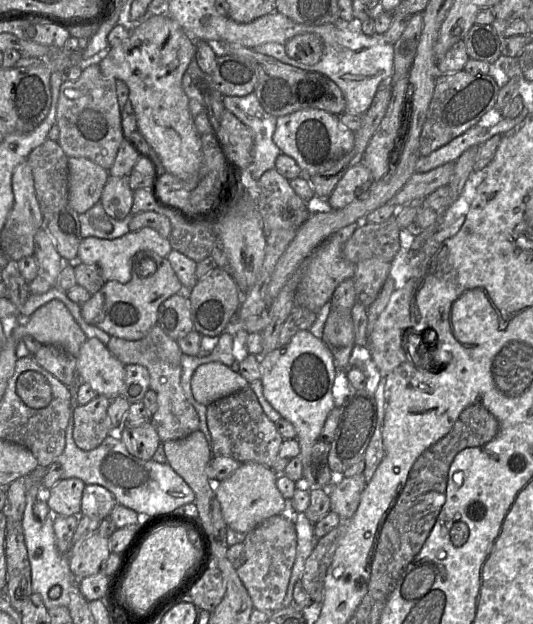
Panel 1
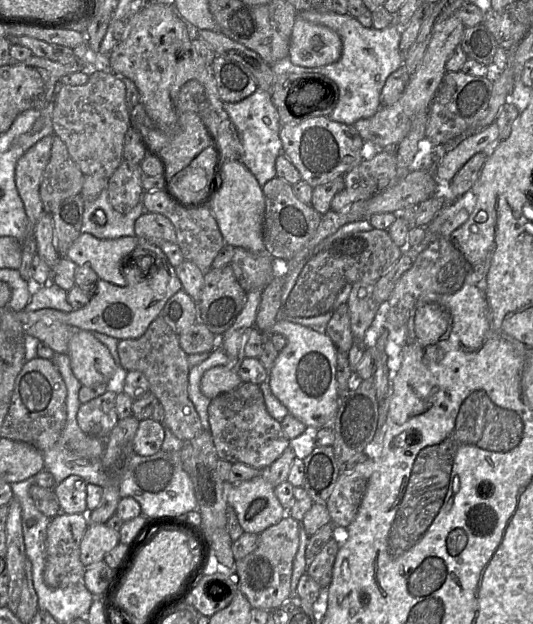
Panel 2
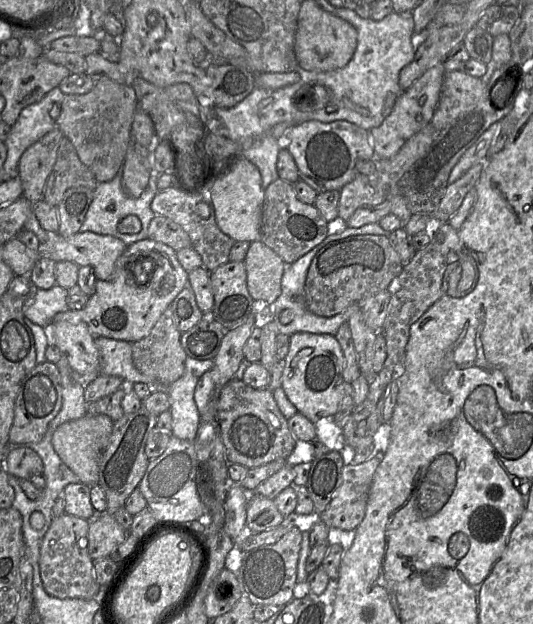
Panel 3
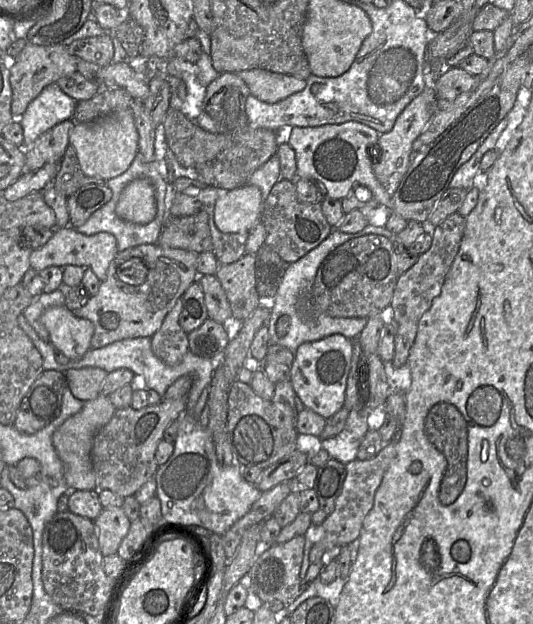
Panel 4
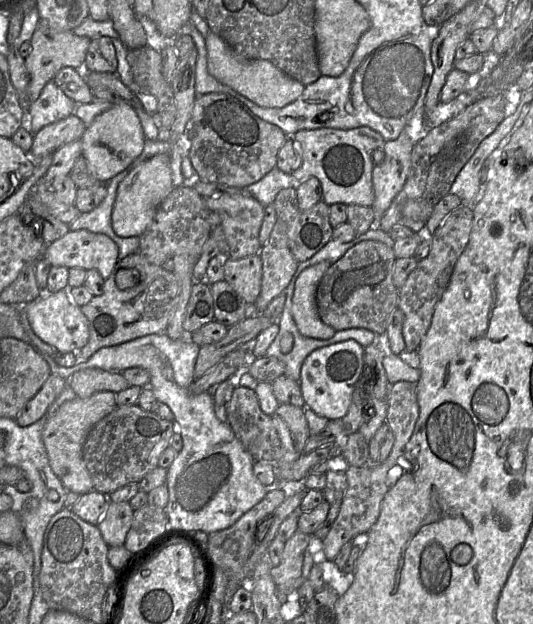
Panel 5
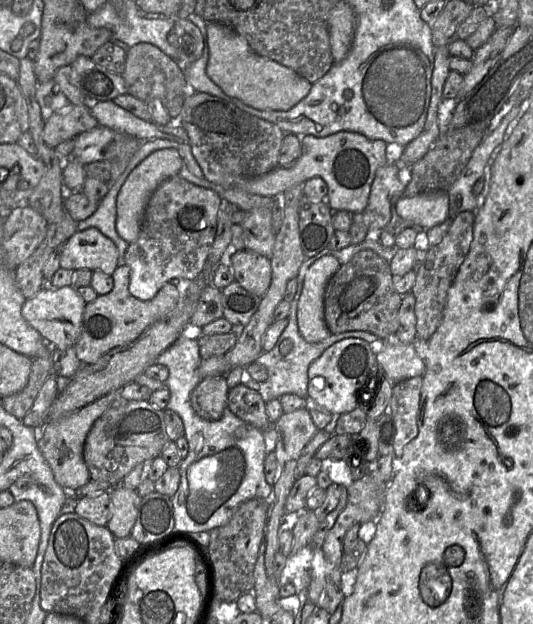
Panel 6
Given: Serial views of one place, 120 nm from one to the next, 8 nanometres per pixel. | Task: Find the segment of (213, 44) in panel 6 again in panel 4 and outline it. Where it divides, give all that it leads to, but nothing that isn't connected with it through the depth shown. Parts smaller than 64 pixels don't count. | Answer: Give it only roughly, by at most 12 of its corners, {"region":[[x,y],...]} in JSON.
{"region":[[261,68],[237,75],[267,103],[306,87],[304,79]]}

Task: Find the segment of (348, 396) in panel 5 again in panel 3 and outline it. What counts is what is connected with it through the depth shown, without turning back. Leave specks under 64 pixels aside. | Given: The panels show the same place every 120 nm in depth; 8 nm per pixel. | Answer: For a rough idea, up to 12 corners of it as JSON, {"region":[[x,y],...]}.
{"region":[[335,336],[289,337],[282,385],[314,424],[342,398]]}

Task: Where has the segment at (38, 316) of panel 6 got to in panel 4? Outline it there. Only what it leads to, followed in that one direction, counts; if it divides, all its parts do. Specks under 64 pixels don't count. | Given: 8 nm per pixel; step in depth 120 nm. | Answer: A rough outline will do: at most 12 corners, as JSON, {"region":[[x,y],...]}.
{"region":[[47,308],[49,342],[71,360],[91,349],[93,323]]}

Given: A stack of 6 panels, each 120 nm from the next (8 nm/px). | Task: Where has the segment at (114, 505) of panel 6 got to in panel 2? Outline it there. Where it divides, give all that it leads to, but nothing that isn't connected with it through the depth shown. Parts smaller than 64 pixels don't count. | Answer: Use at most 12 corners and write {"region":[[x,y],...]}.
{"region":[[89,524],[80,543],[85,568],[120,543],[119,531]]}

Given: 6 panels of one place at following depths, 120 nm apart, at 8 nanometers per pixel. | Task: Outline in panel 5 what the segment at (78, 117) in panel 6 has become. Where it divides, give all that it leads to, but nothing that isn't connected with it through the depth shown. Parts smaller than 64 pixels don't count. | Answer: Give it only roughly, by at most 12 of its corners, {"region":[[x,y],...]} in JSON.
{"region":[[75,114],[34,134],[29,154],[41,160],[79,140],[86,128]]}

